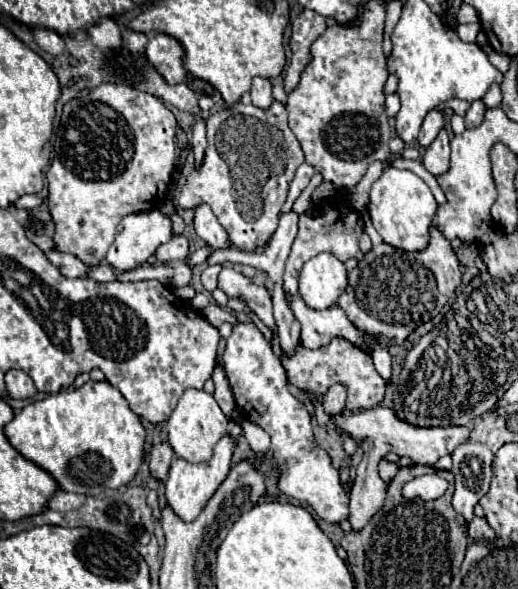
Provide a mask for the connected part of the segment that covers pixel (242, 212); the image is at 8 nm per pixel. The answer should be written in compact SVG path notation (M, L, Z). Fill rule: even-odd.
M273 100L273 104L265 110L255 108L253 104L245 106L237 102L231 108L209 116L205 124L209 142L205 160L201 168L189 174L179 206L195 208L195 204L201 202L209 204L219 224L229 234L229 240L239 250L251 252L261 248L273 236L279 222L279 210L287 200L289 182L293 180L297 166L305 160L299 140L287 124L287 110L277 100ZM273 174L279 174L279 210L263 210L261 190Z

